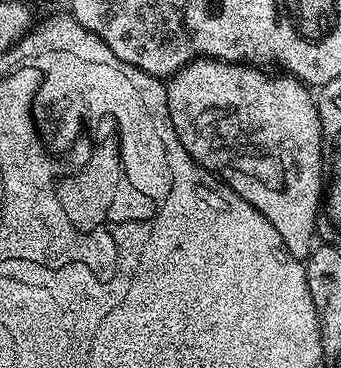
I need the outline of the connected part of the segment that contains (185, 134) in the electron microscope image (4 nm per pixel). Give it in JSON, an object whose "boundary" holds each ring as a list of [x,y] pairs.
{"boundary":[[[204,58],[193,60],[187,66],[180,68],[175,75],[168,77],[167,110],[171,114],[171,126],[175,126],[175,134],[179,138],[179,142],[183,142],[187,154],[191,154],[194,163],[206,168],[208,172],[212,172],[218,180],[222,180],[231,190],[235,190],[235,194],[239,194],[239,198],[243,198],[248,204],[255,206],[255,210],[259,210],[259,214],[263,214],[263,218],[267,218],[267,222],[271,222],[271,226],[275,226],[275,230],[279,230],[279,238],[283,238],[283,246],[287,246],[287,250],[291,250],[295,259],[304,262],[309,259],[309,254],[315,247],[313,231],[317,228],[317,220],[319,224],[319,209],[323,204],[323,165],[321,162],[319,114],[317,113],[314,93],[301,81],[288,74],[268,76],[265,72],[268,71],[257,66],[232,64],[226,60],[207,60]]]}

